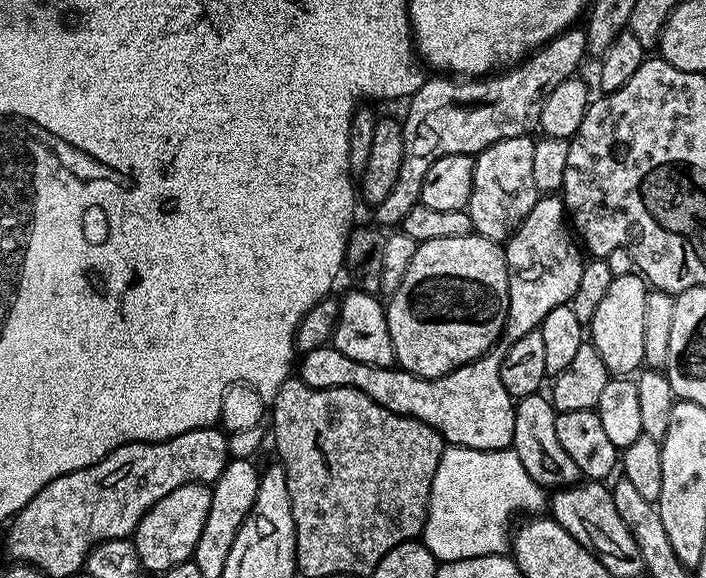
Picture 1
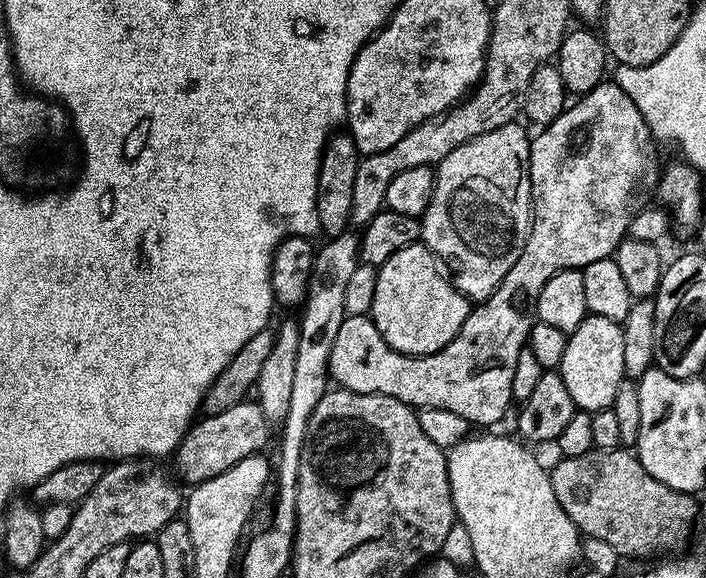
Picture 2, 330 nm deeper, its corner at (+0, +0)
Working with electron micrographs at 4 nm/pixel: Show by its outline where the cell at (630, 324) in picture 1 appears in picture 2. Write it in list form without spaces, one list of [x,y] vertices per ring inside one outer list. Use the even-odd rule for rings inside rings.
[[[591,314],[568,337],[566,354],[562,354],[559,366],[562,382],[570,390],[570,398],[577,409],[593,413],[611,408],[618,394],[618,386],[624,379],[622,366],[622,327],[617,321]]]

